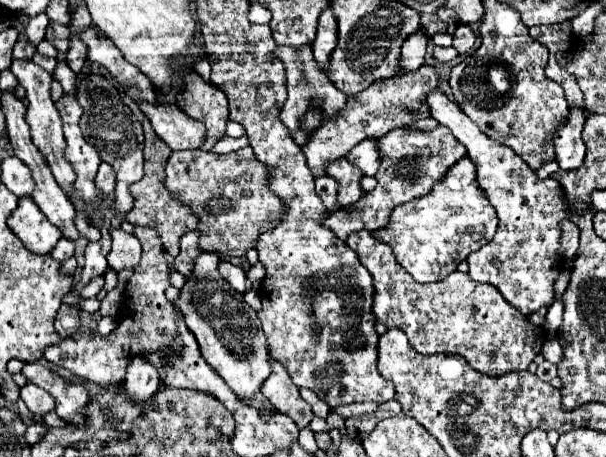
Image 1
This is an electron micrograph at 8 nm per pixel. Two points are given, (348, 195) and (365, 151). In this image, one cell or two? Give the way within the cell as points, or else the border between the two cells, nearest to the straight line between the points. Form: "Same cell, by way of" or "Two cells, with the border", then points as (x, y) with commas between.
Two cells, with the border (346, 157), (347, 161), (350, 161), (353, 165), (355, 165), (356, 168), (359, 168), (363, 172), (364, 176)

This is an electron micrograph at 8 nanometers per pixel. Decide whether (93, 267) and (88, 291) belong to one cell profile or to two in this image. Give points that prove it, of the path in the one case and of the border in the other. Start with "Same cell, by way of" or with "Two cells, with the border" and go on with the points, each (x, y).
Two cells, with the border (82, 298), (80, 296), (80, 292), (83, 290), (83, 287), (87, 285), (87, 283), (89, 283), (91, 279), (94, 279), (99, 275), (103, 276)

